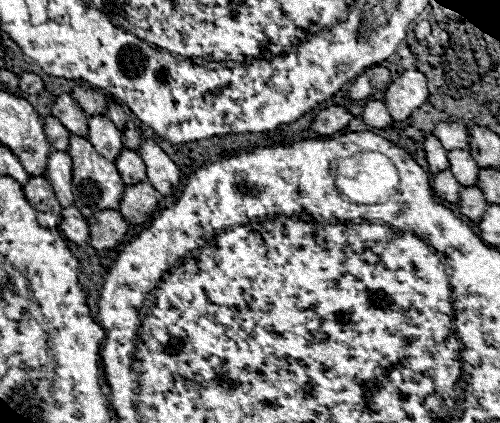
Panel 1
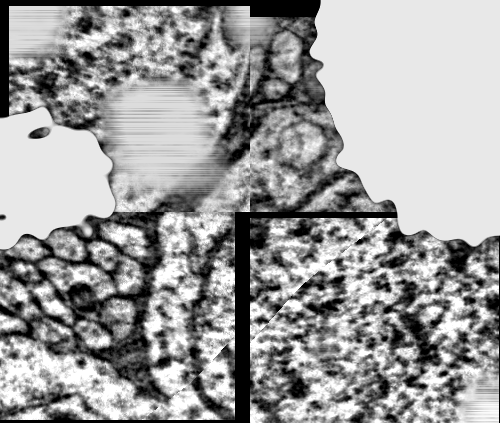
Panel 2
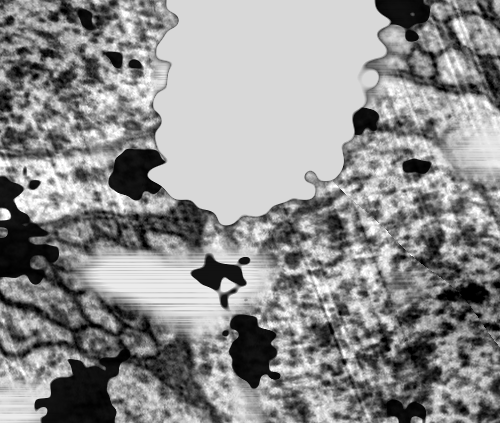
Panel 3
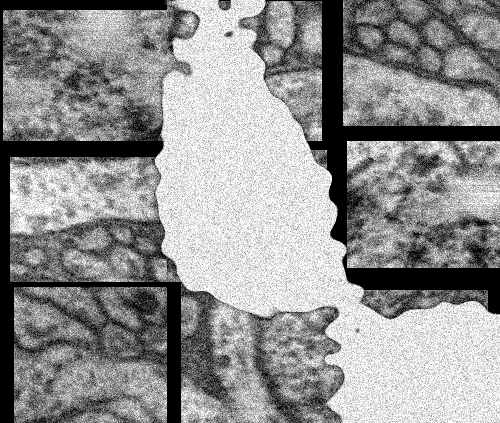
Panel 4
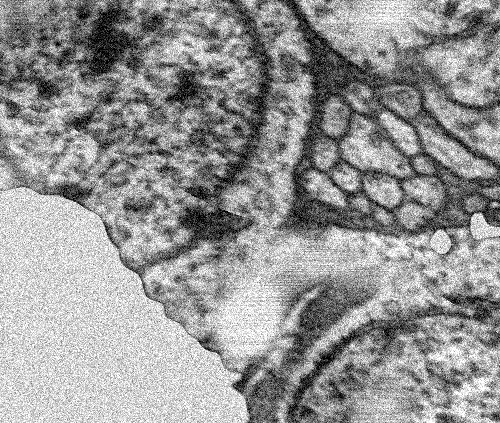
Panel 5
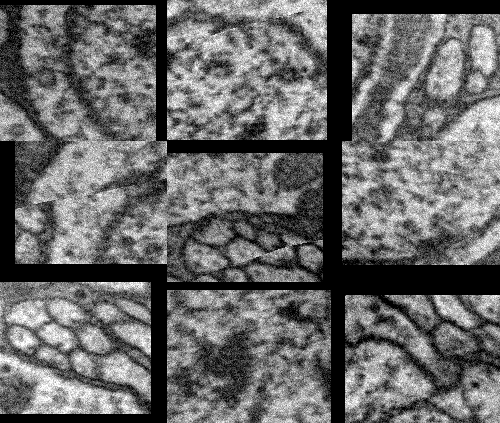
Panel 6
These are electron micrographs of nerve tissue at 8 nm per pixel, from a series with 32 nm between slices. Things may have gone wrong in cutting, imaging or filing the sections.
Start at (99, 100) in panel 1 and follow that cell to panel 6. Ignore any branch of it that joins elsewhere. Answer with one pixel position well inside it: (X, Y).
(219, 233)

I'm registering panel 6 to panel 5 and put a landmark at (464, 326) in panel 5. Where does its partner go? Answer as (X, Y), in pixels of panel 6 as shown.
(371, 251)

